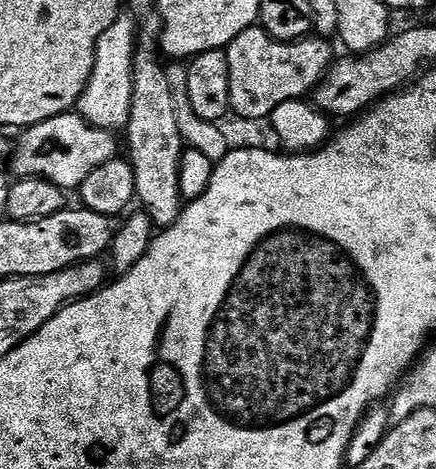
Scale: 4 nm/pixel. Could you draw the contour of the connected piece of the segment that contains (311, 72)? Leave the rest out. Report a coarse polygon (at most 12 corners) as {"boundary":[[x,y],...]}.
{"boundary":[[259,26],[226,49],[231,111],[267,121],[332,65],[324,38]]}

